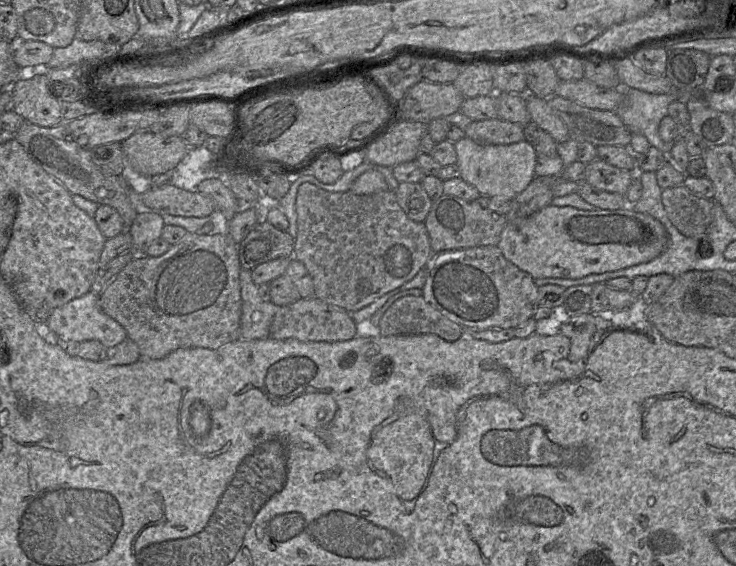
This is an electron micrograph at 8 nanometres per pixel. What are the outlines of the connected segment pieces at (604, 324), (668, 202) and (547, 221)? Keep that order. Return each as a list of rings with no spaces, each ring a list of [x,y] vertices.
[[[582,314],[569,317],[560,327],[560,334],[570,339],[571,347],[568,359],[576,362],[583,359],[589,349],[593,337],[611,327],[608,315]]]
[[[682,184],[662,190],[661,200],[669,221],[683,236],[704,236],[713,220],[713,199],[699,197]]]
[[[546,206],[519,223],[507,223],[498,248],[504,257],[534,279],[579,279],[592,274],[617,271],[646,263],[659,256],[667,244],[667,233],[660,221],[627,206],[617,210],[579,210],[570,206]]]

